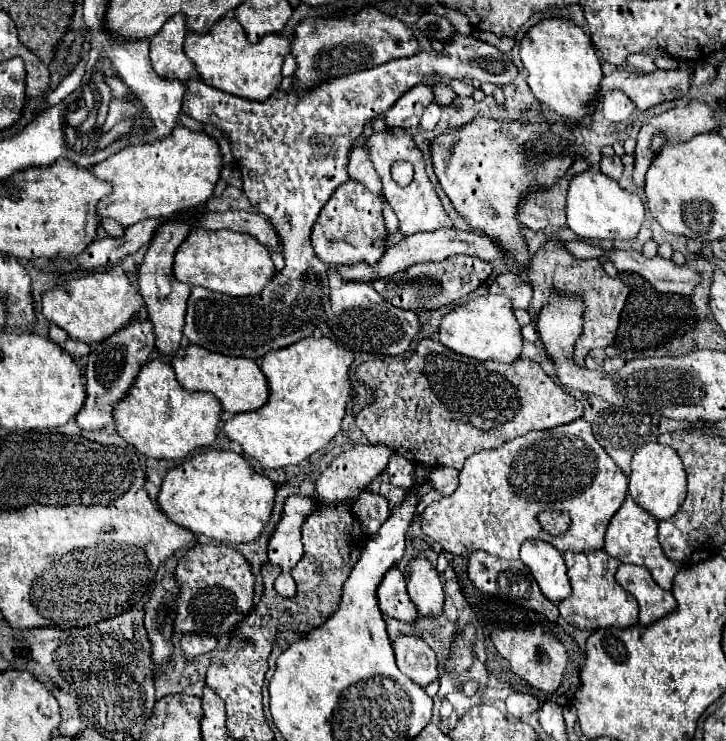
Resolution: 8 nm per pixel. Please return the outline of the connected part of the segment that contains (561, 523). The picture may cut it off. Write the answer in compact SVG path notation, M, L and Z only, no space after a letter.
M542 512L540 516L538 516L538 520L540 520L540 524L542 524L542 528L546 530L546 532L550 532L550 534L562 534L566 528L568 528L568 524L570 524L570 518L568 518L568 514L564 514L564 512Z

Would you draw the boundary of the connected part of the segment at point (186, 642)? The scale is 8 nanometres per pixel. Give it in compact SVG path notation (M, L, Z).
M182 636L180 638L180 650L184 652L184 658L188 664L194 662L196 656L200 654L208 654L218 646L216 638L208 638L208 636Z

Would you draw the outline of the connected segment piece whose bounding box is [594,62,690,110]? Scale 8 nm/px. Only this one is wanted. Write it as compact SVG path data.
M680 62L680 68L676 70L658 70L654 74L630 74L624 68L616 68L612 74L604 76L594 106L600 108L604 94L610 90L624 92L630 100L634 100L638 110L648 110L666 100L684 98L690 86L688 68L688 62Z

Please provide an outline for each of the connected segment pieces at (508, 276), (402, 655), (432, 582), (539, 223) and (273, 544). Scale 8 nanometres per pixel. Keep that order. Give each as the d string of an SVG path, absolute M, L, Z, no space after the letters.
M512 272L498 274L496 280L492 280L492 284L488 284L488 292L508 296L512 300L512 306L522 308L522 310L528 310L528 306L532 302L532 286L522 282L522 278Z
M398 636L394 640L394 652L400 672L418 686L426 688L430 682L438 680L436 654L420 636Z
M426 556L414 558L406 566L406 586L408 594L418 610L418 614L432 618L444 612L444 590L438 572L432 568Z
M562 178L550 192L536 192L536 196L530 194L520 206L520 222L530 230L566 226L566 190L568 180Z
M292 494L284 502L282 518L268 540L268 562L278 564L286 576L286 583L274 583L276 591L284 597L292 597L296 593L296 584L291 570L302 558L302 540L300 526L306 516L312 512L314 502L306 496Z

